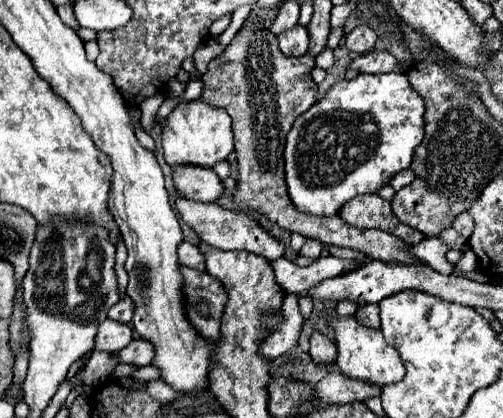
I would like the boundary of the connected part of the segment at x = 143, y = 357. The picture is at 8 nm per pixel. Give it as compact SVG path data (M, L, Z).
M134 338L132 344L128 344L128 348L124 348L124 352L116 352L116 356L120 356L120 362L136 364L136 366L152 364L154 354L156 354L154 344L144 338Z

